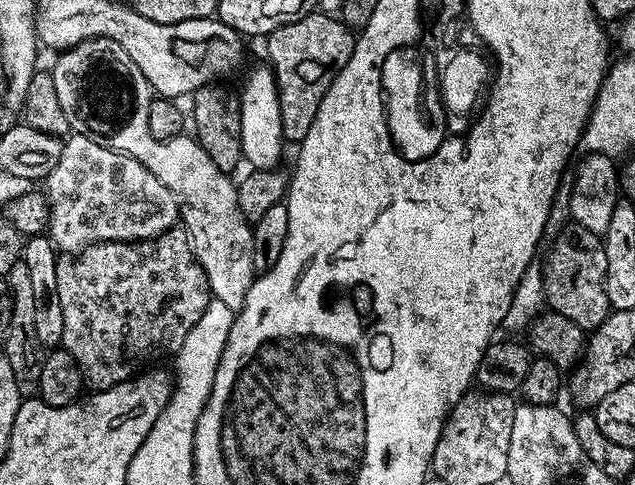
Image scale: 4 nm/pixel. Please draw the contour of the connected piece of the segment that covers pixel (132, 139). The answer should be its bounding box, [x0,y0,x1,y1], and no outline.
[51,36,258,310]

